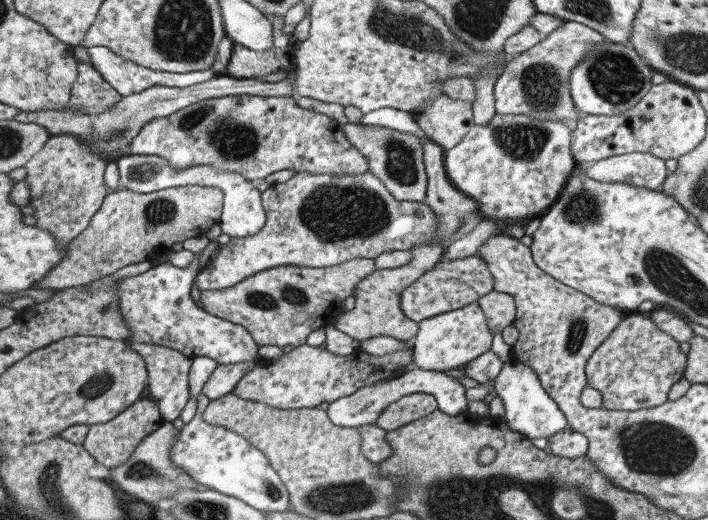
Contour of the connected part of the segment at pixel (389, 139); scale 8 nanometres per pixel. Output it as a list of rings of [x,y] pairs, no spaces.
[[[345,123],[342,131],[351,146],[368,162],[369,172],[377,177],[387,192],[398,201],[422,202],[426,193],[426,174],[422,161],[422,142],[414,134],[391,130],[384,126]]]

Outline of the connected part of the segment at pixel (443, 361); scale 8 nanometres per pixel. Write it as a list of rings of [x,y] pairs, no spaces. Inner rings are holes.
[[[473,301],[457,310],[437,314],[420,320],[418,330],[411,339],[411,360],[414,368],[443,371],[467,364],[479,354],[490,351],[492,335],[478,302]]]

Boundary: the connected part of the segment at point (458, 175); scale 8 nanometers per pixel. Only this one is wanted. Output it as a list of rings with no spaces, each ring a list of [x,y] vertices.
[[[495,114],[483,126],[474,124],[455,146],[444,149],[443,166],[450,183],[476,201],[478,217],[526,222],[554,203],[574,169],[570,141],[565,122]]]

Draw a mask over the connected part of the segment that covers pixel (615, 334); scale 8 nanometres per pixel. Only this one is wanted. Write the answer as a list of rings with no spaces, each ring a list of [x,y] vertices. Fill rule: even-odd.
[[[627,313],[591,354],[584,366],[586,386],[598,390],[605,410],[634,411],[659,406],[686,367],[686,355],[673,337],[663,334],[646,314]]]

